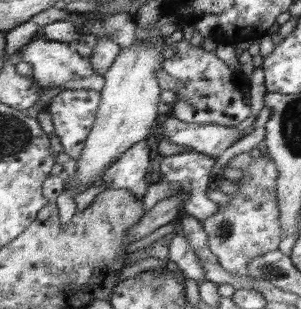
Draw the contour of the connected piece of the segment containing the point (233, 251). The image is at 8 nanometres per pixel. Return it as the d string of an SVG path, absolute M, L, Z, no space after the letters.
M265 154L256 158L244 169L238 194L230 194L228 204L214 212L214 215L201 221L210 251L216 255L219 263L230 270L235 277L246 277L248 260L268 251L278 250L282 236L280 209L276 200L276 181L278 170L270 155Z

